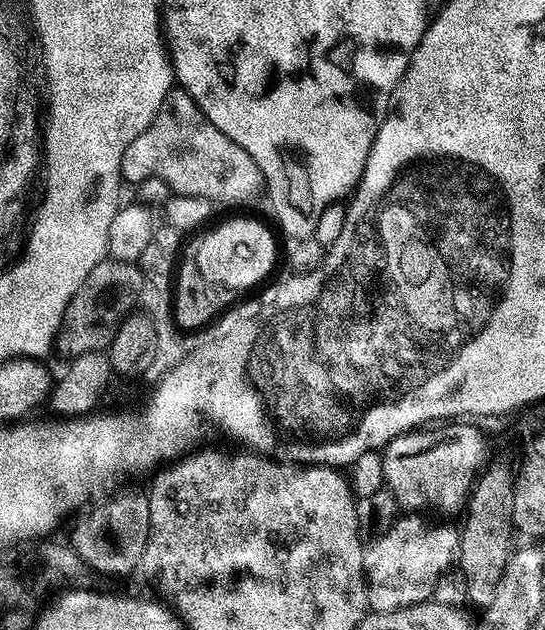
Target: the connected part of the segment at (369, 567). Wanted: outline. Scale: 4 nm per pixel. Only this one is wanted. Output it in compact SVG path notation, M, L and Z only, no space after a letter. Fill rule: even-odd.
M388 526L384 535L377 536L372 543L370 540L363 549L367 605L375 613L428 602L434 596L440 576L452 568L459 554L458 531L395 526Z

